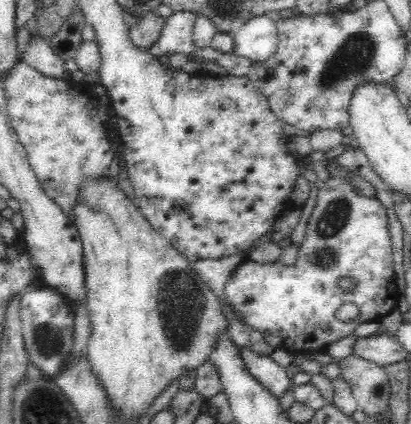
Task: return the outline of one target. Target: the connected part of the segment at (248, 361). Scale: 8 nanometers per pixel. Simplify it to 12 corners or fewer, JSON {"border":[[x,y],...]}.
{"border":[[237,346],[243,365],[275,397],[290,390],[290,376],[271,354]]}

